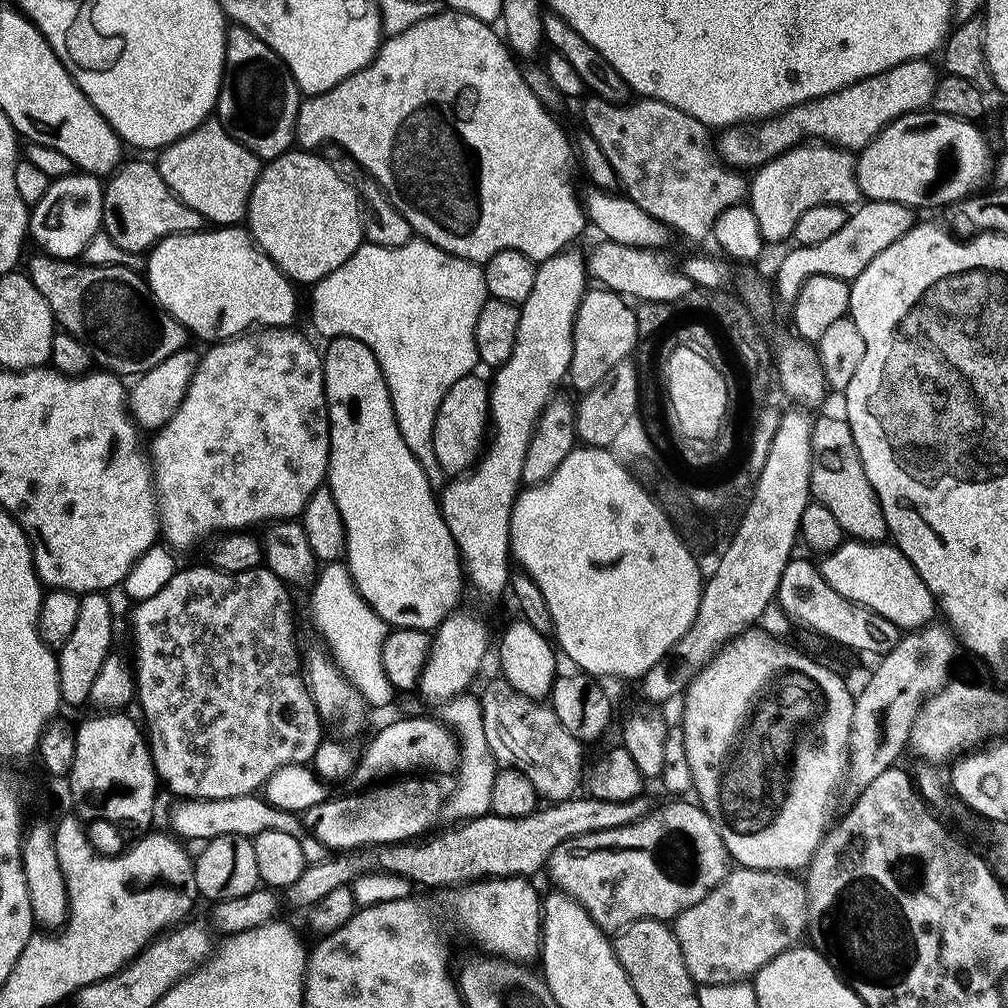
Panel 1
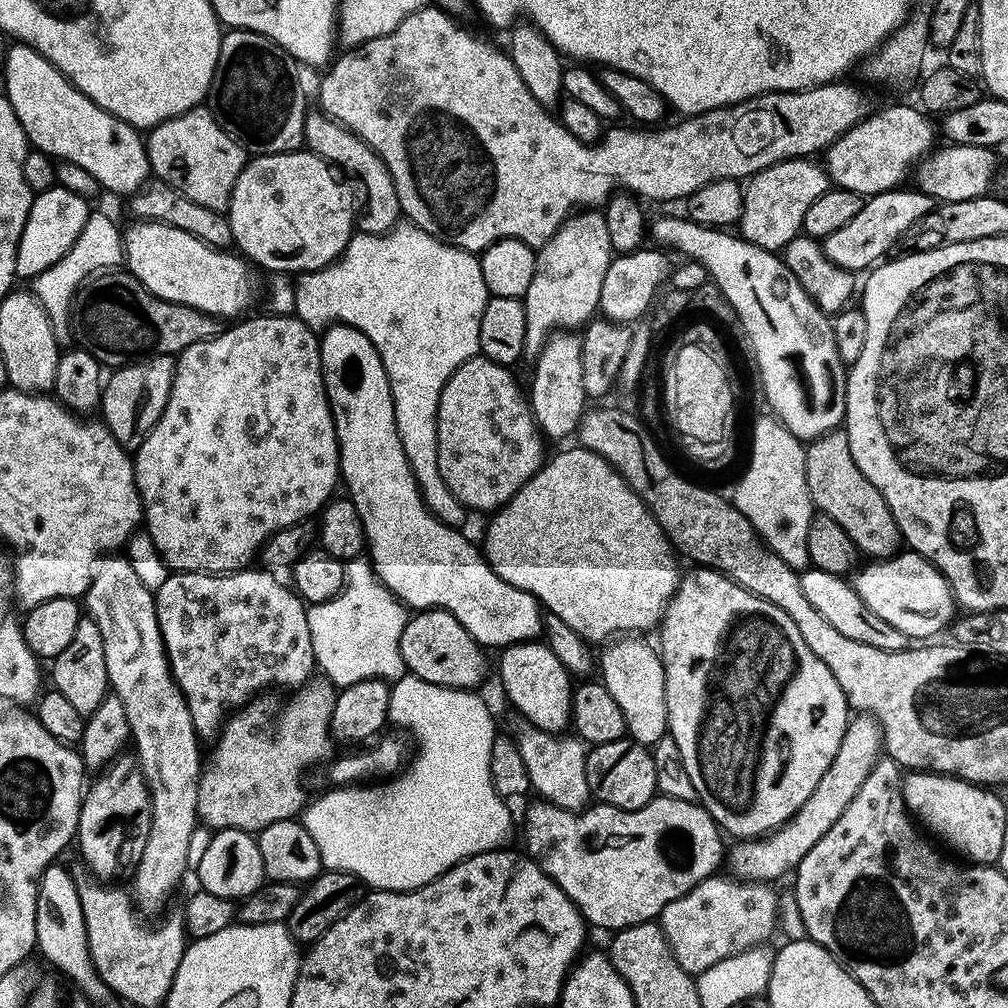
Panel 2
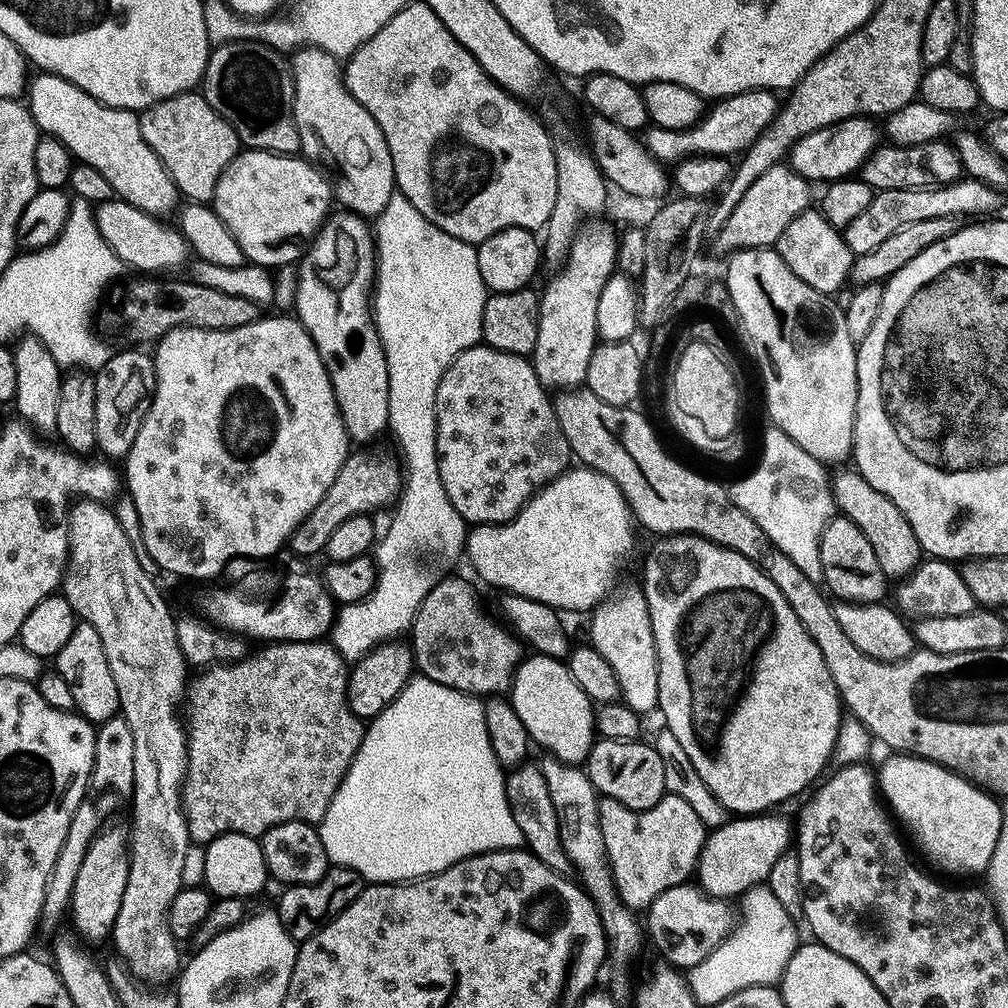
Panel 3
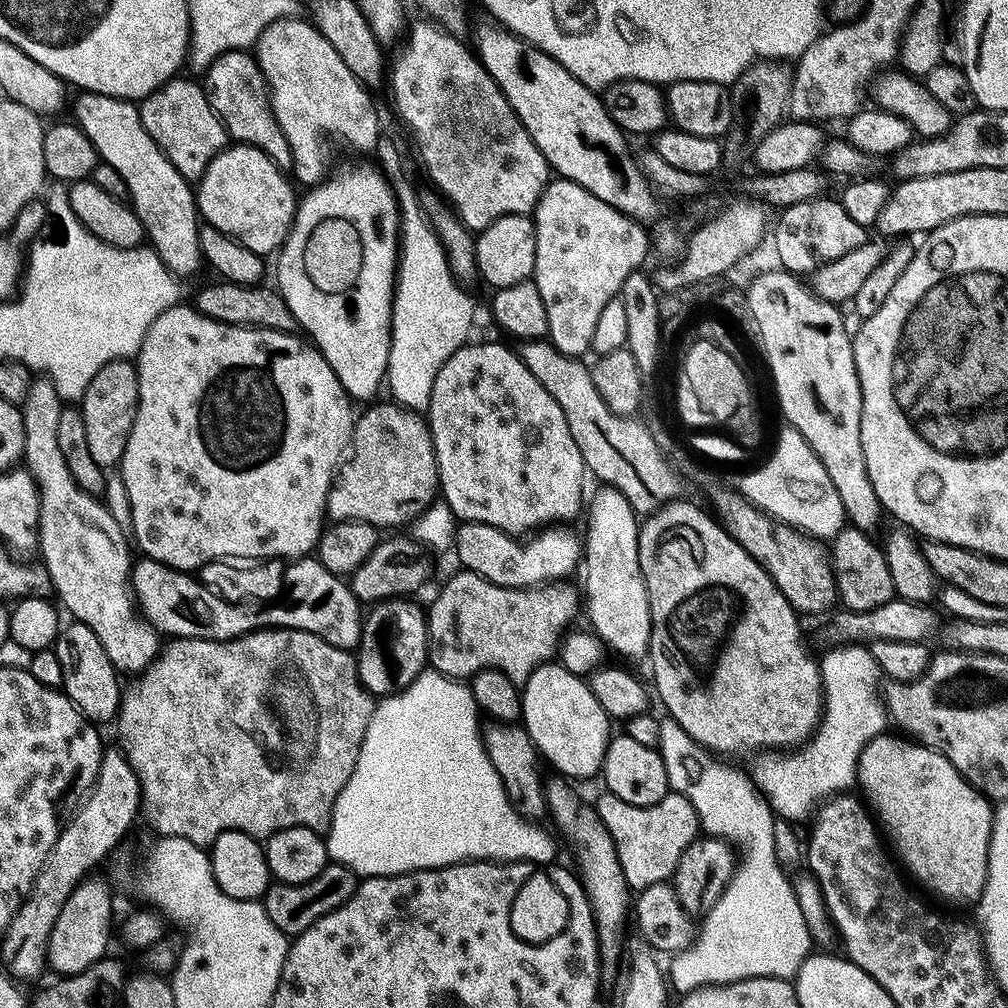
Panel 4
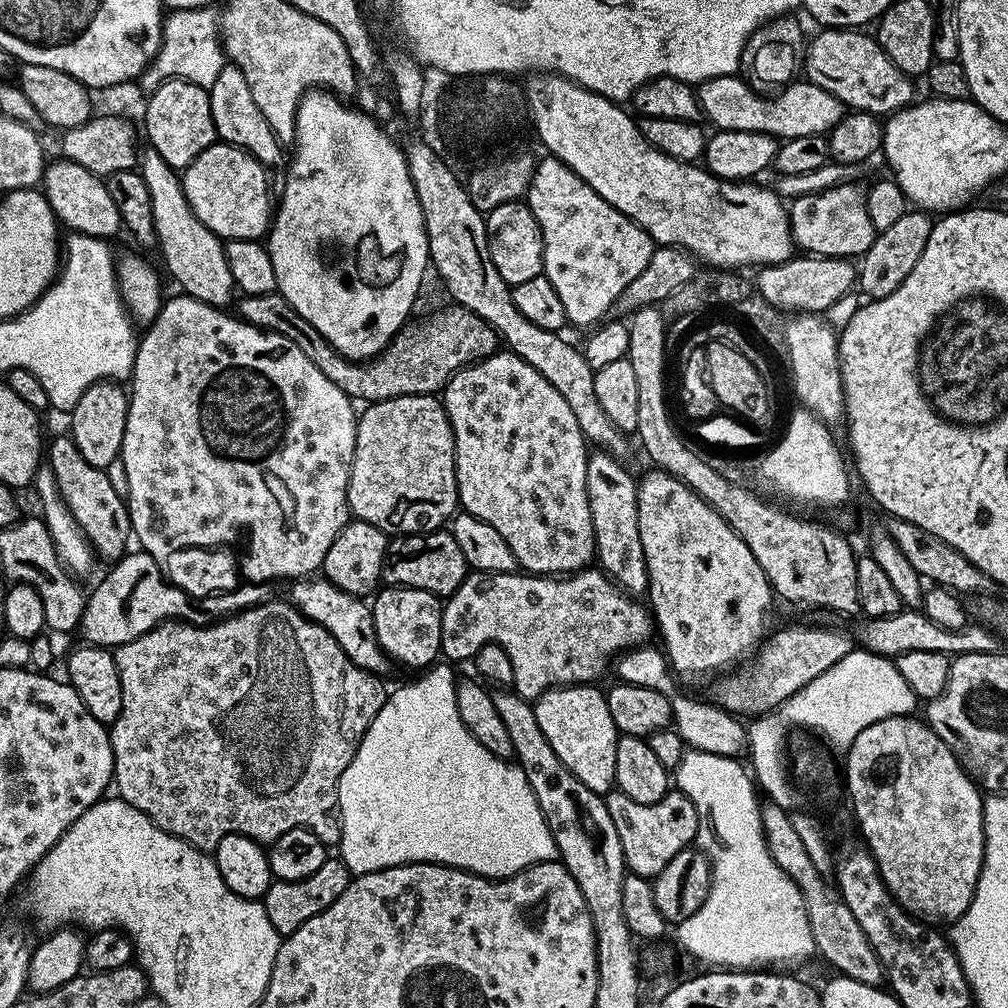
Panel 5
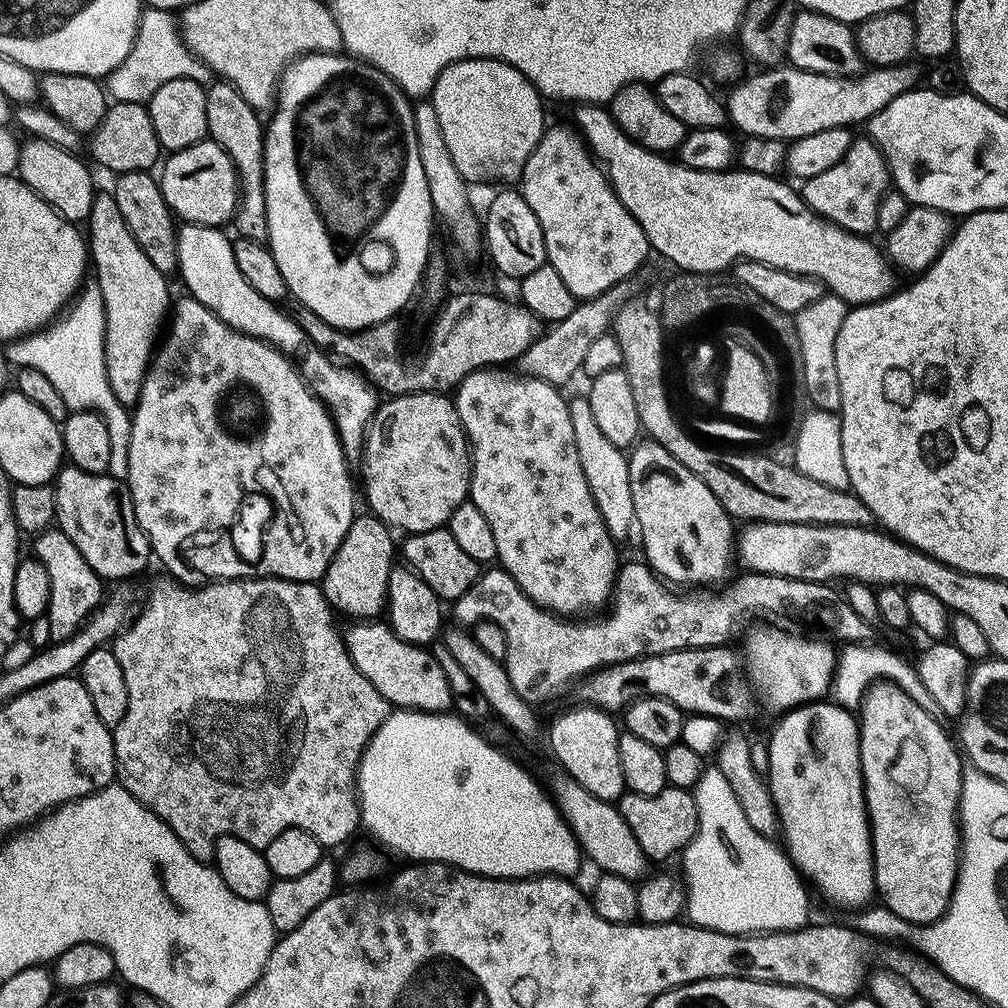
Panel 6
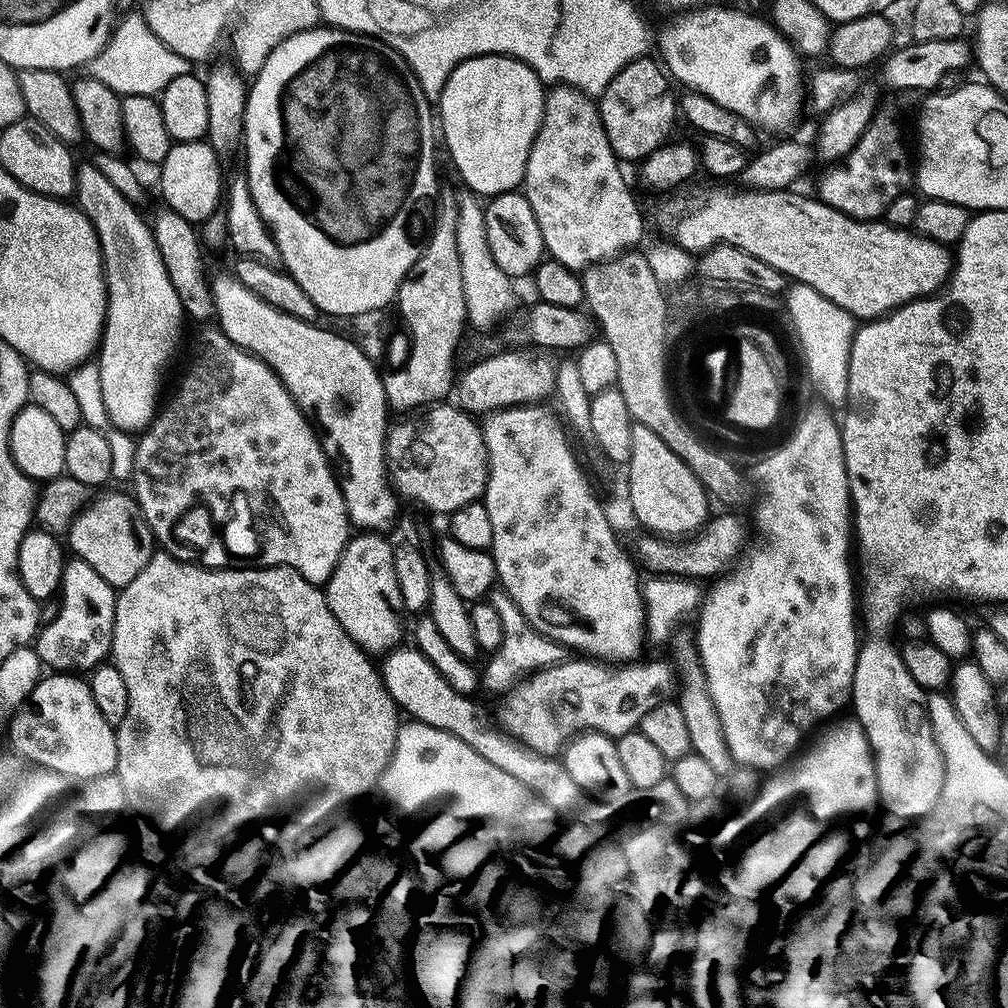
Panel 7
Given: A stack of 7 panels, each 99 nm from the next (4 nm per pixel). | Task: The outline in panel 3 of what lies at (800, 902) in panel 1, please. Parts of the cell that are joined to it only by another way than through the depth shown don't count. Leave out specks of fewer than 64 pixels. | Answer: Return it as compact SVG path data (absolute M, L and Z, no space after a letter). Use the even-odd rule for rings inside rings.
M689 882L670 886L670 890L662 890L654 898L646 910L646 936L671 967L687 970L702 963L732 933L737 920L729 901L707 896L699 886Z

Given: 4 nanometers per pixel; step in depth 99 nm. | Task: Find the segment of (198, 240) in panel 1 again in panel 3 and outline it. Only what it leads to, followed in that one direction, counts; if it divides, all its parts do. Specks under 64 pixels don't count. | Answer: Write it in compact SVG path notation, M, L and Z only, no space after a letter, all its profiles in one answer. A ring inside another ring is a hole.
M105 198L95 205L96 225L104 241L114 250L121 265L137 268L140 274L168 274L184 260L186 241L175 227L163 228L161 221L147 216L141 208L136 208L119 198Z

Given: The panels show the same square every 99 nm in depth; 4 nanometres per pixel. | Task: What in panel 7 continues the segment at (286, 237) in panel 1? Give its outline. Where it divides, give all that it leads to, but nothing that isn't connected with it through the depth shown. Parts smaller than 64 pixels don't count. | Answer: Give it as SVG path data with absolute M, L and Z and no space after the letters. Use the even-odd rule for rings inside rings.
M207 139L173 143L164 160L158 164L160 192L164 195L163 203L167 207L173 208L178 214L182 214L182 218L189 220L193 226L210 219L217 209L221 207L222 193L226 188L226 176L220 173L220 160L221 157L213 150Z

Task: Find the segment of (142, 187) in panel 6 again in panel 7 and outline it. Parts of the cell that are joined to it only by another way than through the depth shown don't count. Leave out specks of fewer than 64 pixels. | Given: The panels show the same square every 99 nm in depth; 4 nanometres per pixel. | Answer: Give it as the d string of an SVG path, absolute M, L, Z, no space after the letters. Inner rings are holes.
M160 206L153 216L150 216L150 225L156 239L158 253L162 256L166 274L177 291L181 306L189 317L196 320L213 319L216 311L216 299L212 296L212 285L209 273L204 273L204 256L200 253L202 240L197 229L187 220L167 206Z

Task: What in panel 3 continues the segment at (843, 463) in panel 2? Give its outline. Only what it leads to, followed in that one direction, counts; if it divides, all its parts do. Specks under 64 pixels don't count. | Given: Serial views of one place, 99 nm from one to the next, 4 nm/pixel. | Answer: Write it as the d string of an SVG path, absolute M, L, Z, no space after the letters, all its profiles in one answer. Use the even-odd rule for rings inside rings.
M855 470L833 475L830 481L839 515L862 530L889 581L899 582L912 573L922 563L922 549L918 534L914 534L914 526L906 522L906 514L902 514L902 510L898 510L898 506L894 506L886 494L874 490L874 486L870 486L870 482L866 482L866 478L862 478Z

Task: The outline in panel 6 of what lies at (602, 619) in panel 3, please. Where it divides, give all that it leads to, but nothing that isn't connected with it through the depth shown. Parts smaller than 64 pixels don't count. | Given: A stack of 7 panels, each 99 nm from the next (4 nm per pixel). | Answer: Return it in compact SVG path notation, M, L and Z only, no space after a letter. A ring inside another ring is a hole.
M587 398L568 400L570 422L574 426L574 444L578 446L578 462L582 462L582 474L586 474L586 482L590 486L590 494L598 506L598 514L602 514L602 522L612 539L623 542L628 531L633 531L636 523L634 514L634 498L630 498L630 466L625 449L614 446L602 435L596 425L594 413L590 410Z

